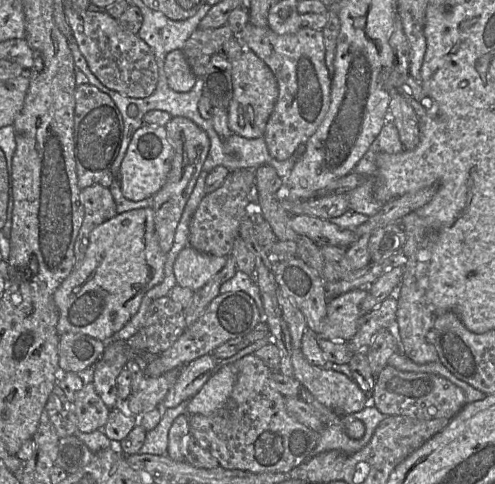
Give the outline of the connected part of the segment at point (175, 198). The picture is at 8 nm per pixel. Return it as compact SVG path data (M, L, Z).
M172 117L165 125L165 129L167 138L173 147L174 156L165 184L152 197L152 208L154 211L154 224L159 246L165 254L168 254L173 246L175 232L185 205L203 170L203 164L210 149L210 140L204 130L197 126L192 120L185 117Z

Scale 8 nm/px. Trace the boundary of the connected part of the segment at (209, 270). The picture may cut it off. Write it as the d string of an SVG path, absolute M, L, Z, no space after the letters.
M188 245L179 252L174 262L176 282L195 292L216 275L226 262L227 256L205 254Z

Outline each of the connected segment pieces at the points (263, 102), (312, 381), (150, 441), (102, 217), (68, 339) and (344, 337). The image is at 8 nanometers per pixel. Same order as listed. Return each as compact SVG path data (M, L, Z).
M244 49L238 59L231 61L231 65L233 96L228 107L228 127L244 138L262 137L278 98L277 80L265 62L250 49Z
M293 348L291 362L294 378L297 379L321 404L335 412L339 416L346 416L361 411L372 397L368 398L359 385L343 373L311 365L304 357L301 348Z
M189 400L183 401L174 408L166 408L159 424L146 434L140 454L168 456L168 434L175 419L181 414L187 414Z
M96 183L81 189L84 218L74 244L75 267L80 265L89 245L91 231L116 216L116 203L109 188Z
M65 333L59 337L59 372L85 373L89 377L89 370L101 358L105 349L106 342L95 339L82 333Z
M360 288L331 298L320 337L349 342L358 330L362 316L360 305L366 295L367 288Z

